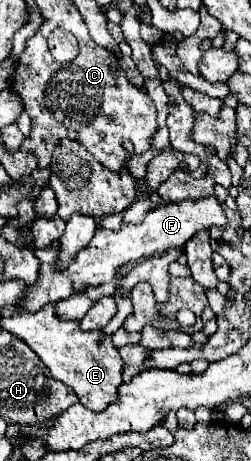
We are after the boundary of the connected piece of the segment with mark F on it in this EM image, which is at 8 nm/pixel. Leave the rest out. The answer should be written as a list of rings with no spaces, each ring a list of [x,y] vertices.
[[[216,197],[206,199],[188,199],[182,203],[164,203],[154,211],[148,211],[140,225],[122,223],[120,231],[98,229],[88,247],[84,247],[78,257],[64,271],[56,271],[54,265],[42,265],[40,277],[32,285],[30,295],[22,301],[18,311],[38,311],[46,303],[56,303],[60,299],[68,299],[76,289],[84,289],[86,285],[102,285],[106,281],[116,279],[118,271],[126,263],[134,263],[140,257],[162,255],[170,247],[182,247],[194,233],[210,229],[210,227],[226,227],[226,213],[222,203]]]

